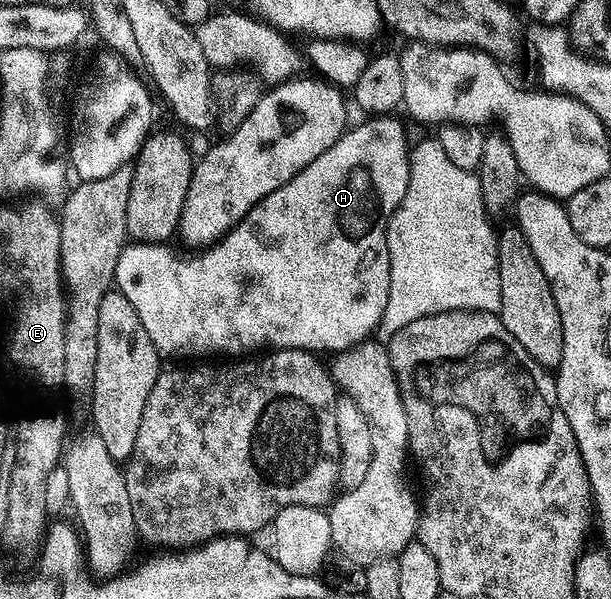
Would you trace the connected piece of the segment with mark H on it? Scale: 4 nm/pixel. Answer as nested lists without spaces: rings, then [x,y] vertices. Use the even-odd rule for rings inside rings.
[[[391,115],[377,116],[375,118],[368,118],[363,124],[357,124],[349,127],[343,136],[338,138],[338,142],[334,142],[334,146],[330,146],[330,150],[326,150],[322,154],[318,154],[318,158],[314,158],[314,162],[310,162],[301,170],[294,178],[290,178],[290,182],[283,184],[278,190],[274,190],[269,196],[263,196],[259,202],[248,213],[244,215],[244,219],[239,220],[238,223],[229,230],[225,236],[220,237],[215,244],[211,245],[207,250],[200,250],[197,256],[192,256],[189,260],[180,260],[180,256],[176,252],[171,252],[168,249],[167,243],[163,244],[137,244],[135,242],[125,243],[122,254],[118,254],[118,266],[116,267],[116,278],[114,281],[115,287],[126,298],[126,302],[130,302],[130,306],[134,306],[134,311],[138,313],[138,318],[142,318],[142,326],[146,326],[146,334],[150,334],[150,342],[154,342],[157,352],[161,357],[168,358],[175,352],[236,352],[232,354],[244,354],[247,348],[264,348],[279,350],[281,348],[301,348],[304,352],[314,352],[317,354],[335,354],[337,352],[344,352],[347,348],[352,348],[353,345],[361,343],[373,335],[380,327],[380,319],[386,310],[386,298],[390,294],[390,254],[388,253],[388,221],[392,218],[392,213],[400,204],[402,198],[408,189],[408,158],[410,155],[410,147],[407,142],[405,133],[405,125],[399,124],[398,121],[392,120]]]

